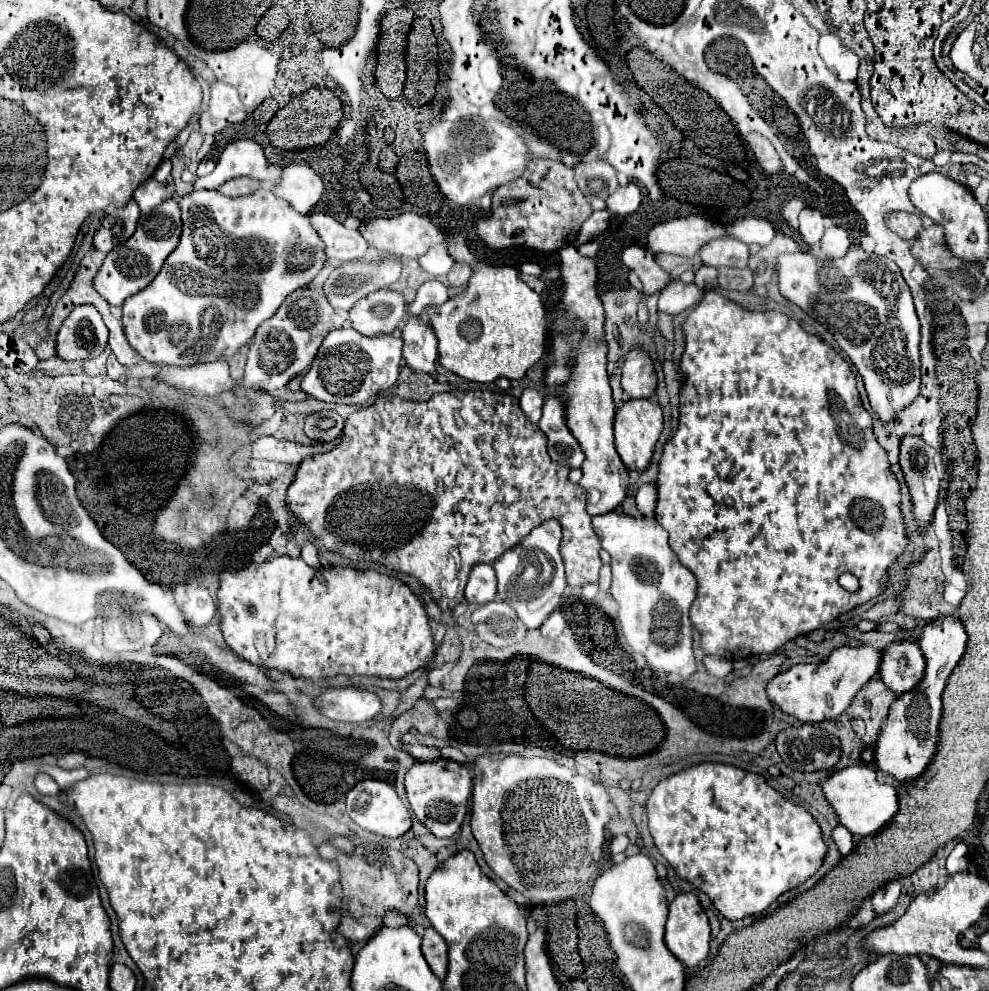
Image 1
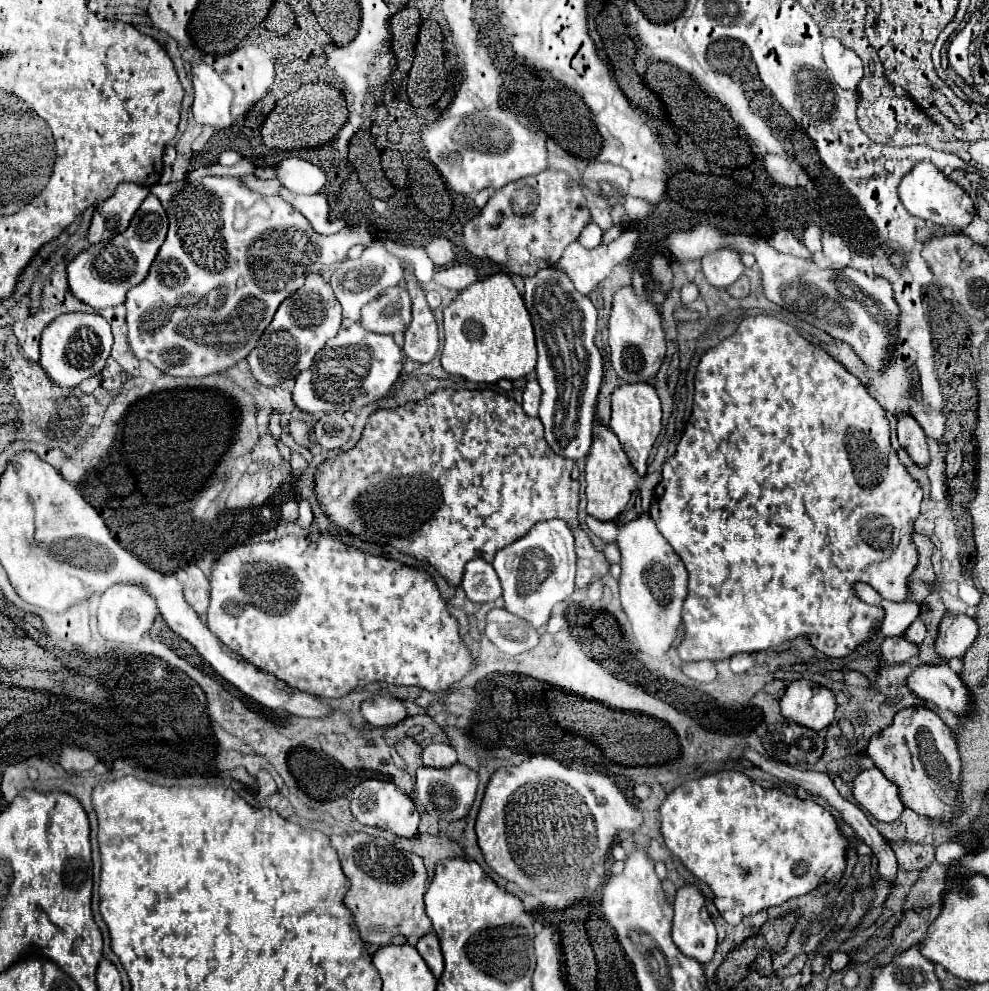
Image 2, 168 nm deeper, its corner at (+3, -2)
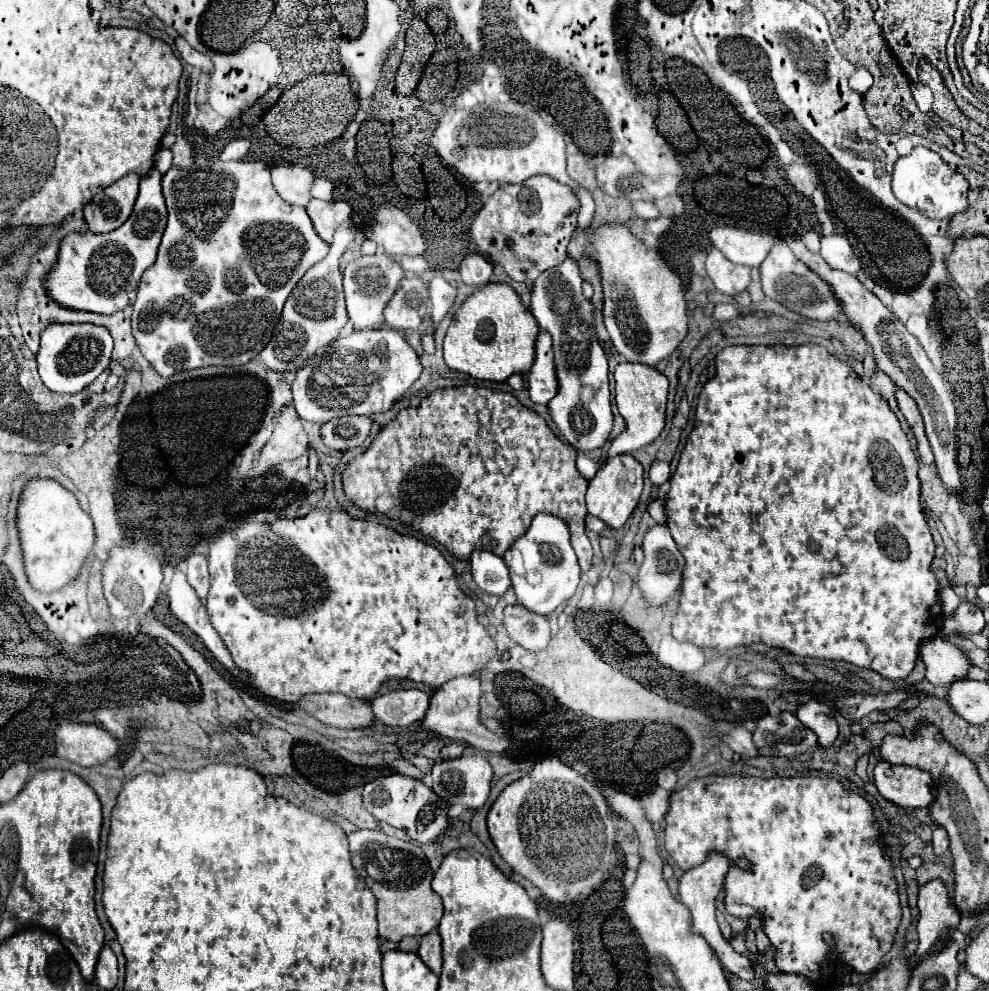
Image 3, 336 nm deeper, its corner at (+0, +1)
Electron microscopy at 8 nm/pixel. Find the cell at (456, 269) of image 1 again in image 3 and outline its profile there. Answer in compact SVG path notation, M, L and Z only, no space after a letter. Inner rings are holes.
M472 253L472 255L464 257L464 261L458 267L458 273L460 273L462 283L466 283L470 287L480 287L480 285L486 285L488 281L492 281L494 267L486 257Z

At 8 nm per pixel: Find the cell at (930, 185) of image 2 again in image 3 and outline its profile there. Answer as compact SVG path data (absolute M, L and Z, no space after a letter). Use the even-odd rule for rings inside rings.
M914 147L910 155L896 161L892 191L898 201L918 209L930 219L948 219L968 209L968 181L958 171L952 171L938 153L926 147Z

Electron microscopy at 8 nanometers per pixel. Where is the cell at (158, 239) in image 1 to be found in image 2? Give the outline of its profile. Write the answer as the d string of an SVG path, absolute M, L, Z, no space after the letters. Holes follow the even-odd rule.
M149 194L139 206L139 210L135 212L129 228L123 234L93 244L91 248L79 252L67 264L67 284L71 288L71 294L95 310L123 304L125 294L147 276L151 262L155 260L161 244L165 242L167 226L169 222L161 202L153 194Z

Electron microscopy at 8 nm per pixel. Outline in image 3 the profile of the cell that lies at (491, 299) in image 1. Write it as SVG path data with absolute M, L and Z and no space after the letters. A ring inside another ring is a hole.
M486 283L466 297L444 339L444 361L450 369L484 381L506 381L514 373L528 373L536 359L538 323L520 295L508 283Z

